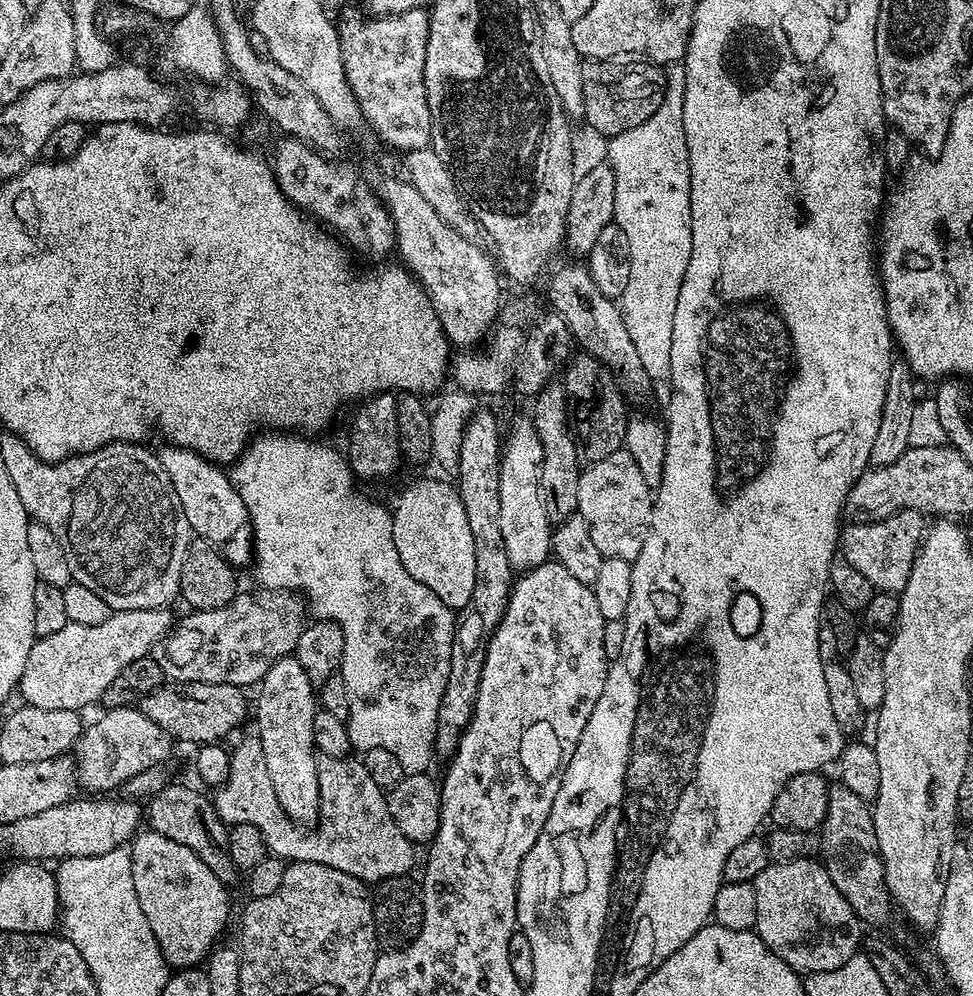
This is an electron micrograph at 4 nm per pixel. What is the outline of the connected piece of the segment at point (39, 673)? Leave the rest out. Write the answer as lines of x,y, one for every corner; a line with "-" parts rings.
168,608
113,612
110,618
106,618
106,622
98,626
82,626
69,622
66,626
62,626
62,630
39,637
30,650
30,658
26,658
26,670
22,670
22,678
18,685
19,695
24,695
23,703
29,708
75,712
84,710
87,704
95,705
106,690
106,686
114,682
114,678
124,667
130,666
134,658
149,655
167,637
174,624
174,616
172,620
170,613

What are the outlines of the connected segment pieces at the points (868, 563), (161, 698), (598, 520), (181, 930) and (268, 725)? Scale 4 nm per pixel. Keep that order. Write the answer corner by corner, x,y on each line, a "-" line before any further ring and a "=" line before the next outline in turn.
899,512
882,522
848,524
840,534
839,555
850,562
850,566
854,566
854,570
858,570
858,574
862,574
877,593
899,594
910,578
916,553
926,535
924,520
919,512
=
165,682
154,689
149,696
144,697
138,707
142,714
146,714
146,718
150,718
150,722
162,726
162,730
166,730
166,734
171,736
173,741
180,742
180,740
185,740
188,744
194,744
193,746
201,746
223,741
223,736
230,735
243,722
244,715
247,712
249,715
250,700
244,697
244,692
245,689
238,684
=
625,450
610,454
607,458
602,458
602,462
594,462
593,464
587,465
587,467
581,471
580,481
578,482
578,515
582,518
586,518
586,522
590,526
590,538
594,538
594,546
598,546
598,550
604,555
604,557
613,556
614,558
622,558
623,560
631,562
635,560
636,556
640,553
640,547
642,546
644,538
643,535
638,533
645,527
650,511
650,488
648,492
648,487
650,487
649,481
646,480
642,472
640,472
638,462
631,457
628,451
=
141,831
130,847
138,906
142,906
142,914
146,914
150,930
154,930
165,964
176,970
203,965
217,947
216,939
228,920
229,889
194,850
170,842
162,834
=
294,656
284,657
274,664
258,685
258,698
254,700
254,716
267,774
274,786
280,809
291,819
304,822
319,813
320,767
315,749
314,720
318,711
316,688

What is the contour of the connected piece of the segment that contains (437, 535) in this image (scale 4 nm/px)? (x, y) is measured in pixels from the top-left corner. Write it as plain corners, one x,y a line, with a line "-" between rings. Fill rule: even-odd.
431,479
414,481
397,498
396,508
391,509
394,546
398,546
398,558
402,566
406,566
410,578
422,582
426,590
434,590
446,607
459,610
470,602
470,594
474,594
474,537
470,534
470,521
466,518
459,491
449,481

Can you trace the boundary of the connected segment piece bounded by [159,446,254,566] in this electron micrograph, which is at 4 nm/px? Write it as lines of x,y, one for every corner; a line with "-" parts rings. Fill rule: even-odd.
168,446
165,449
159,453
160,461
166,474
170,474
170,482
174,482
174,494
178,494
178,502
182,502
182,514
186,514
186,522
190,522
193,533
216,547
233,566
251,561
254,556
252,526
229,473
188,448

